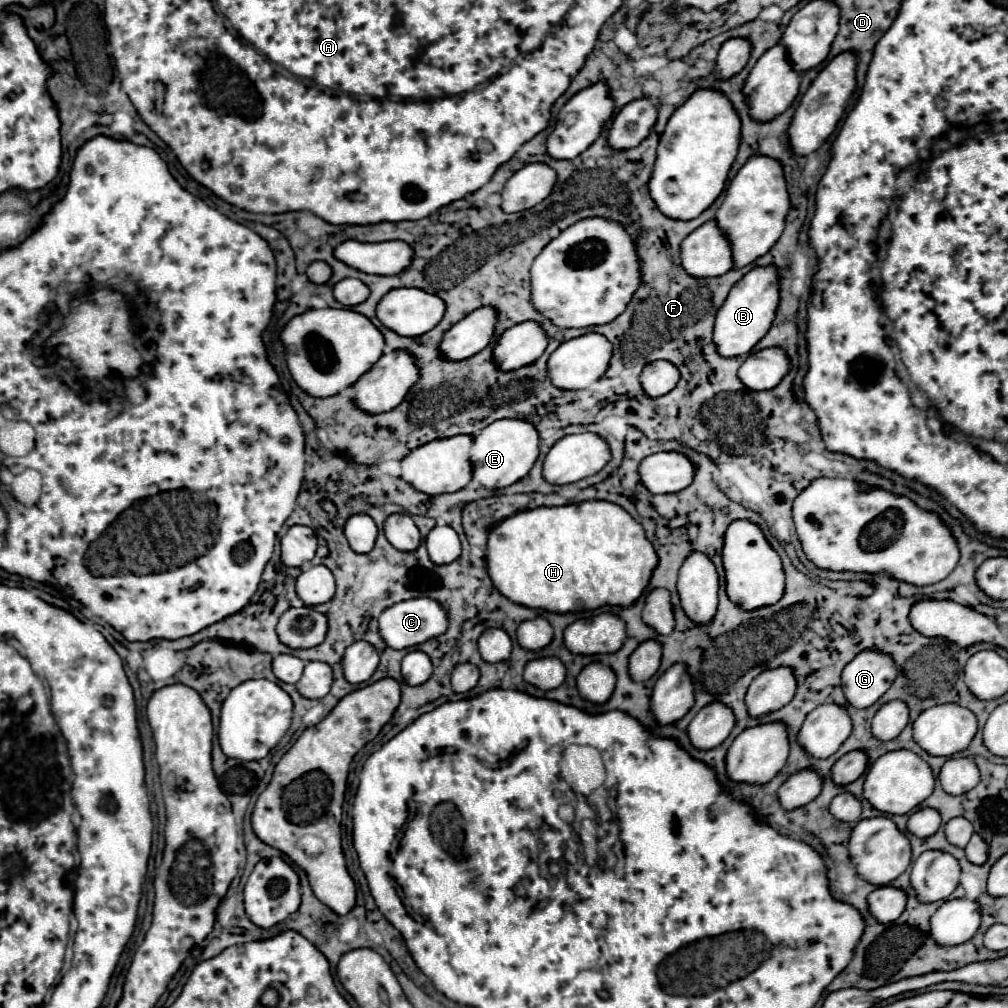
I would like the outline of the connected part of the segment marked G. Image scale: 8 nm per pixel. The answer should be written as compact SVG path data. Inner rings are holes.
M861 651L841 675L847 703L857 709L871 707L895 681L897 667L889 655Z

